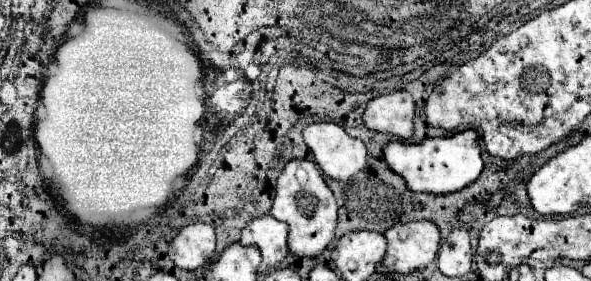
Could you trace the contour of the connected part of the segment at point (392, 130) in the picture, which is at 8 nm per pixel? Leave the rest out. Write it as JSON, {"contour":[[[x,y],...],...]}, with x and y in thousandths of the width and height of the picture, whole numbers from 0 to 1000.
{"contour":[[[668,324],[628,352],[618,381],[614,431],[628,466],[658,473],[679,502],[699,480],[702,367],[689,324]]]}

